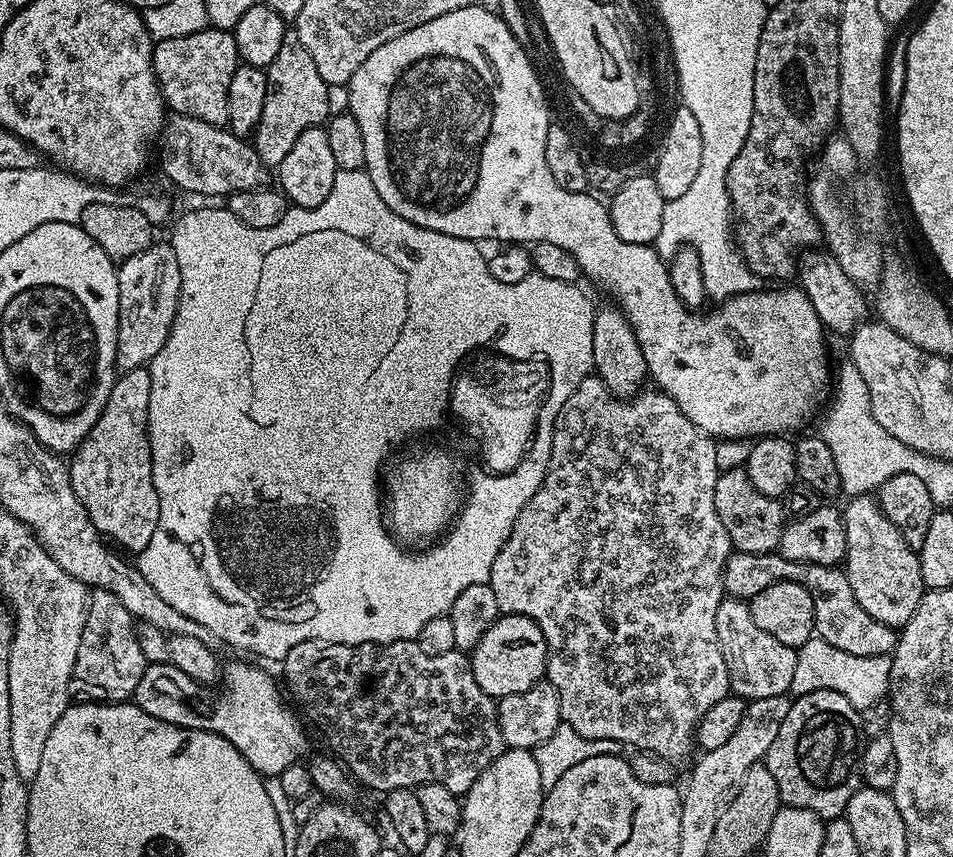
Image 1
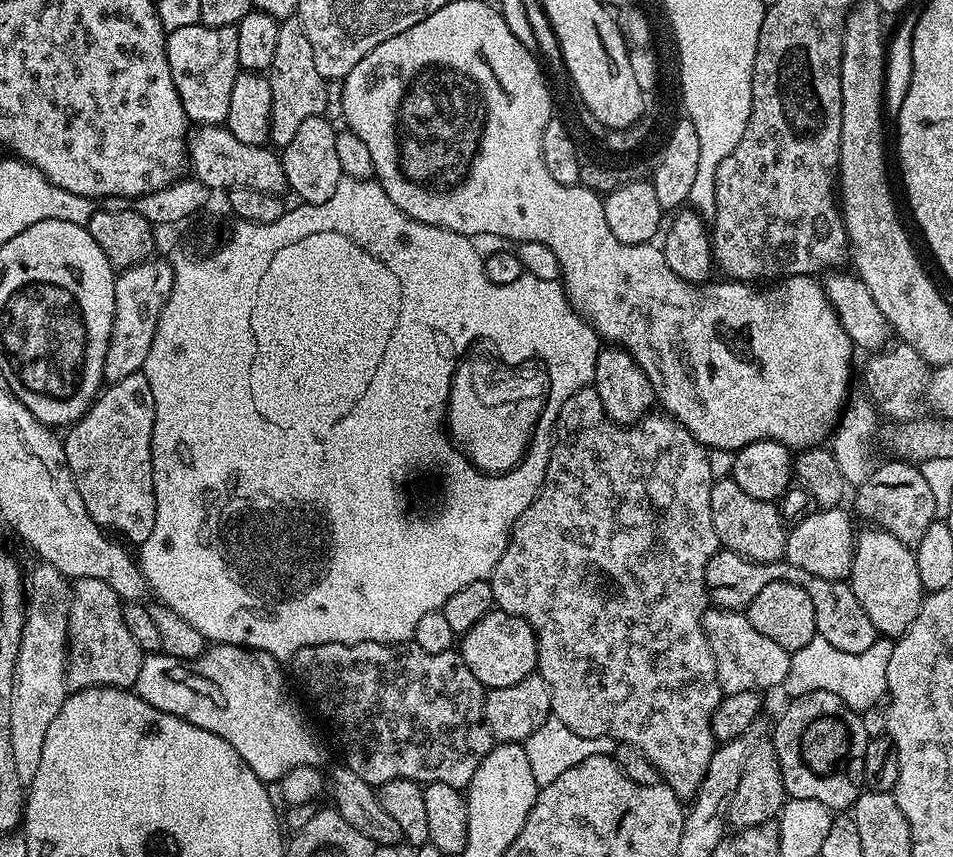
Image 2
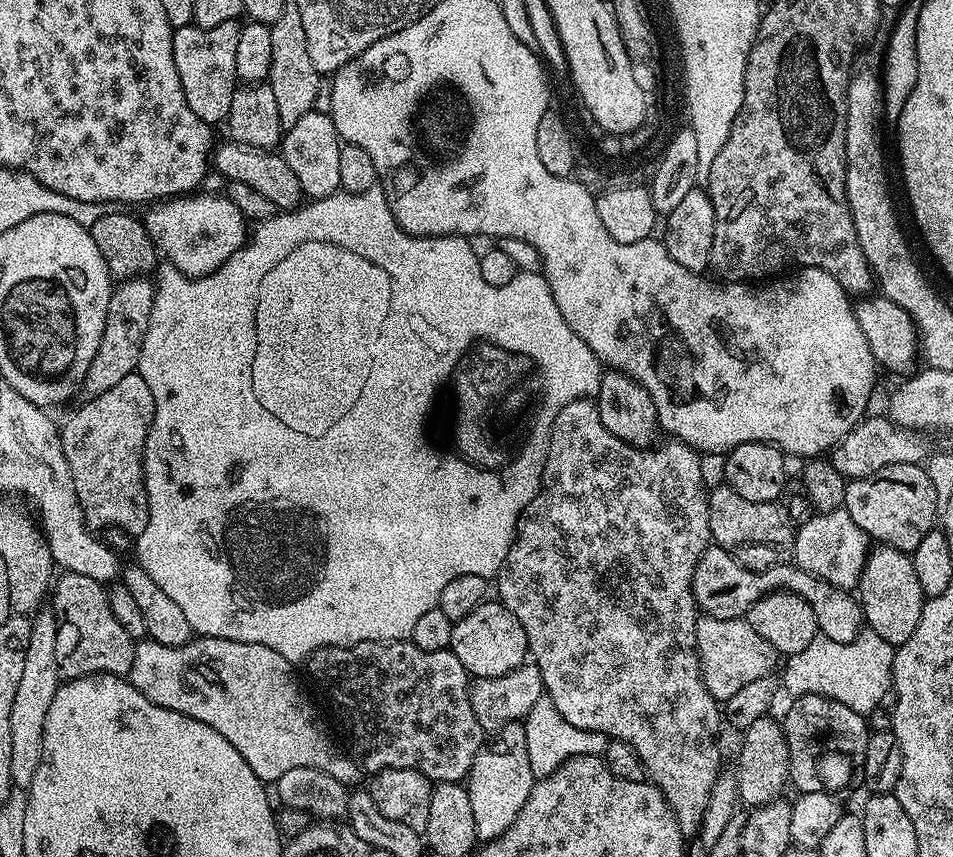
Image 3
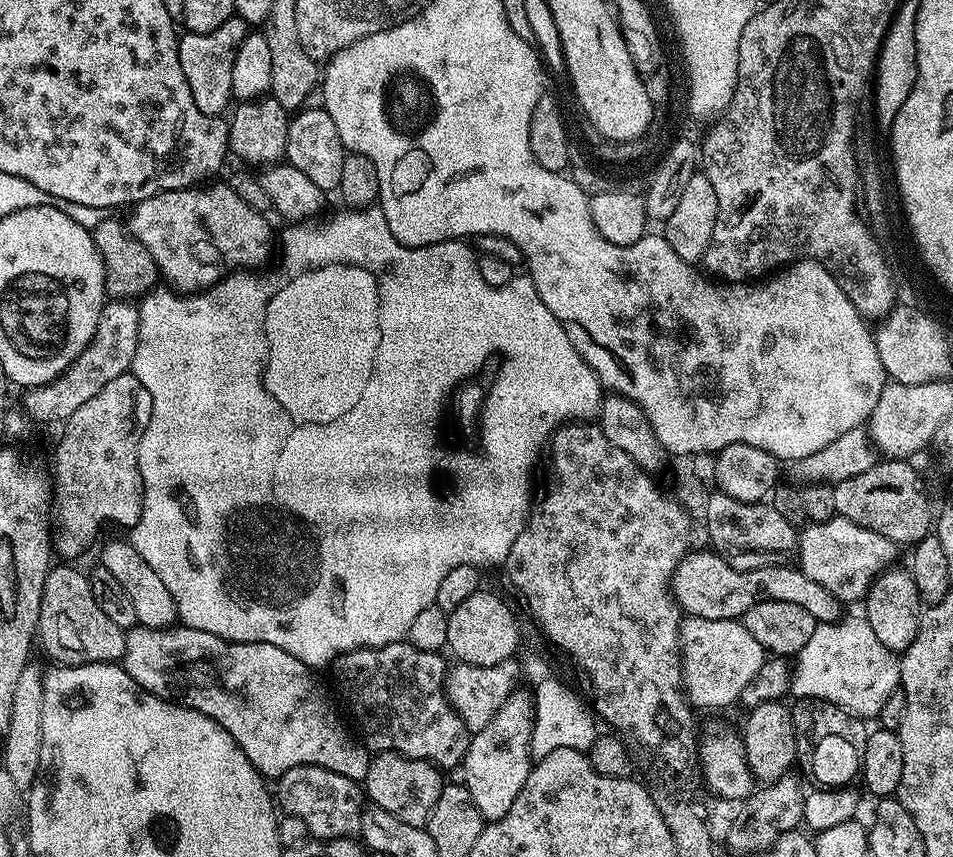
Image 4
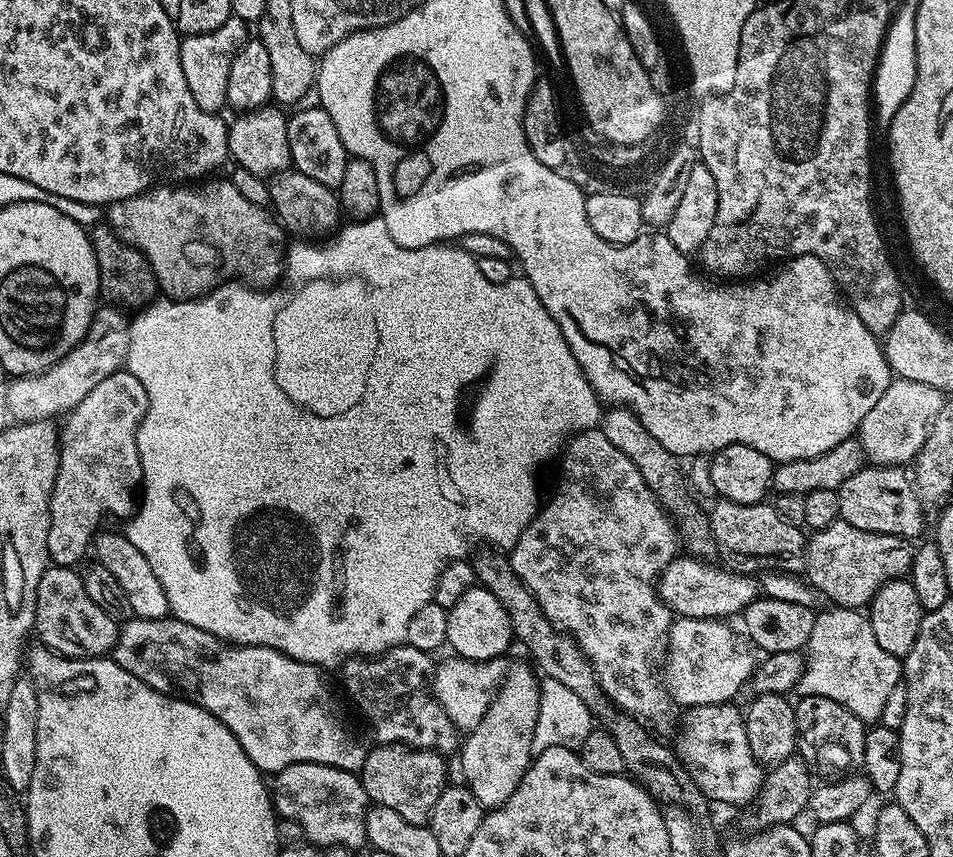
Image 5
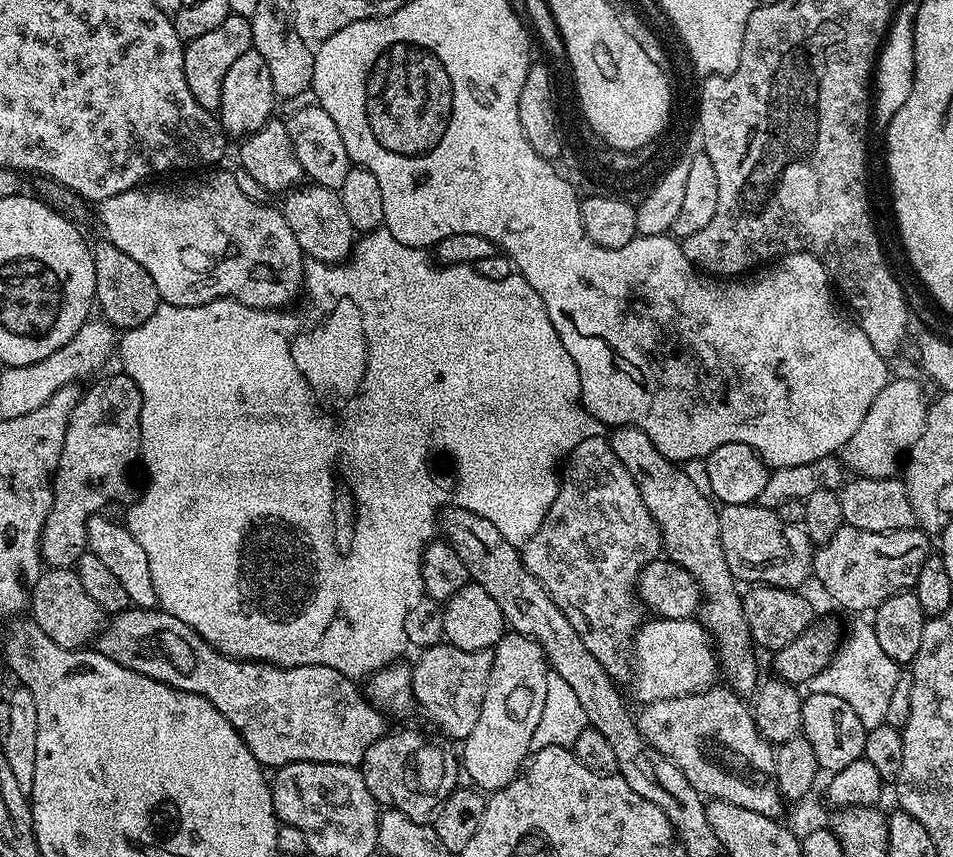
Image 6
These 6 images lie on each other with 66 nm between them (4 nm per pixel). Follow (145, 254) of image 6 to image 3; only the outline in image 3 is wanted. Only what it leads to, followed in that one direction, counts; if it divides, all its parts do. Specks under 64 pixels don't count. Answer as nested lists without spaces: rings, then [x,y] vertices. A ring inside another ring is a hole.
[[[188,194],[169,198],[149,207],[152,209],[148,216],[143,217],[144,229],[156,241],[163,259],[173,264],[183,276],[209,276],[242,247],[250,232],[249,221],[244,219],[242,210],[238,210],[238,206],[230,202],[228,195],[200,195]]]

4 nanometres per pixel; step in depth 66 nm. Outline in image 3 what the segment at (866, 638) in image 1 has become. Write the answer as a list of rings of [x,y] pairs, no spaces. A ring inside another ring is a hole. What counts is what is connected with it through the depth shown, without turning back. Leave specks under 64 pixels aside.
[[[709,546],[696,564],[692,593],[697,609],[705,616],[727,620],[747,617],[750,606],[754,606],[754,602],[768,592],[793,592],[806,598],[806,602],[810,602],[810,610],[814,610],[814,618],[818,618],[819,635],[836,642],[850,643],[865,627],[864,611],[860,608],[859,599],[849,589],[830,586],[830,582],[802,570],[794,562],[757,570],[747,568],[731,552]]]

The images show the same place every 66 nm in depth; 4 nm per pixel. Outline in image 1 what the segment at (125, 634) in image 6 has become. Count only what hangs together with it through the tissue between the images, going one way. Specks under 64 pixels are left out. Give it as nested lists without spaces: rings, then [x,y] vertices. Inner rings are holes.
[[[225,663],[222,668],[224,700],[216,701],[204,693],[207,691],[196,680],[182,674],[173,664],[149,664],[142,674],[142,682],[138,682],[134,702],[150,718],[177,724],[180,728],[217,732],[250,762],[255,772],[265,778],[280,777],[286,766],[309,755],[308,736],[300,726],[301,717],[284,705],[275,678],[266,669],[259,668],[264,666],[256,664]]]

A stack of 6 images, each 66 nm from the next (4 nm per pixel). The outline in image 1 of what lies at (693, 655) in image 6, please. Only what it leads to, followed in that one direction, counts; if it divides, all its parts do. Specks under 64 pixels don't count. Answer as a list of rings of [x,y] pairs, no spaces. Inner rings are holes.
[[[726,598],[718,606],[716,619],[718,642],[726,662],[728,682],[731,691],[743,696],[745,701],[758,698],[783,696],[789,691],[793,681],[797,649],[778,642],[771,634],[766,634],[750,618],[747,603],[735,598]]]

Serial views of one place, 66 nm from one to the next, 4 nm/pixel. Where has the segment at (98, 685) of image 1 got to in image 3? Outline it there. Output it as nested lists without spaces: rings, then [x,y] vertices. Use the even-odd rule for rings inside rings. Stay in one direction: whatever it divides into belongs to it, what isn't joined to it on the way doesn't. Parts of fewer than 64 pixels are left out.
[[[64,572],[61,577],[50,592],[50,608],[56,618],[56,657],[61,677],[77,680],[96,672],[127,677],[134,662],[136,644],[110,611],[107,587],[94,578],[86,578],[86,574]]]

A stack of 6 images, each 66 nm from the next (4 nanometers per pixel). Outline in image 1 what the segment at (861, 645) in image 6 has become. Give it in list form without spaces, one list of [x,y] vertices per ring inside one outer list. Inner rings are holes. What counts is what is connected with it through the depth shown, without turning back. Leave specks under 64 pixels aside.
[[[813,636],[797,649],[793,681],[789,691],[795,696],[813,693],[816,690],[834,690],[857,711],[874,706],[875,702],[889,695],[889,672],[892,660],[889,655],[852,655],[838,650],[824,639]]]

